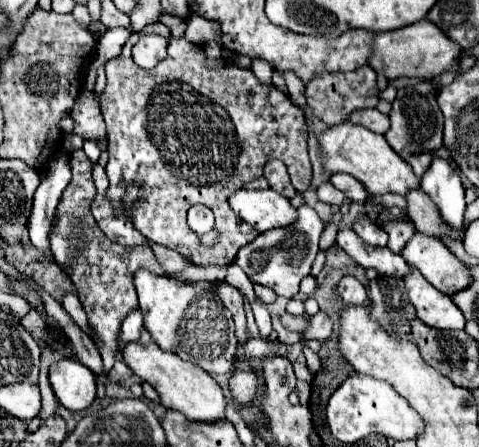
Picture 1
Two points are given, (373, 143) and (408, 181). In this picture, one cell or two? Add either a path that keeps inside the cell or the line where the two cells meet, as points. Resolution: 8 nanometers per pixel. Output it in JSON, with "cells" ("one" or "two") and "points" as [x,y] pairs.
{"cells":"one","points":[[395,160]]}

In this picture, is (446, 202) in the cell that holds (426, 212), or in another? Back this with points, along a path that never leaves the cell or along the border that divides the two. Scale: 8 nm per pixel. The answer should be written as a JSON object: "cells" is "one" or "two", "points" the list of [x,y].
{"cells":"two","points":[[421,189],[429,195],[432,203],[436,204],[440,217],[444,220],[444,223],[448,224],[449,230],[452,230],[454,233],[463,230]]}

